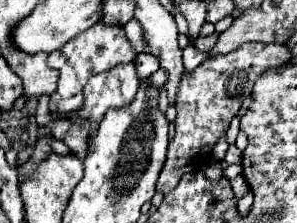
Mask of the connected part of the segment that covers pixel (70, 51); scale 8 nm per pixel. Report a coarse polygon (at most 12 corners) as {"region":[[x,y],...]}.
{"region":[[92,25],[48,53],[62,99],[90,77],[132,63],[122,27]]}

